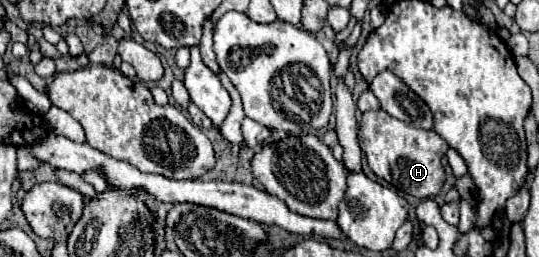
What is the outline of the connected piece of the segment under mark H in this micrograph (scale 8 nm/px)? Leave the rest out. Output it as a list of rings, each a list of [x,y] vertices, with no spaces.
[[[383,109],[369,111],[363,113],[361,119],[361,149],[367,155],[371,171],[387,183],[393,183],[403,193],[413,197],[433,197],[441,193],[445,183],[443,157],[449,145],[435,131],[415,129],[395,117],[389,117]]]

